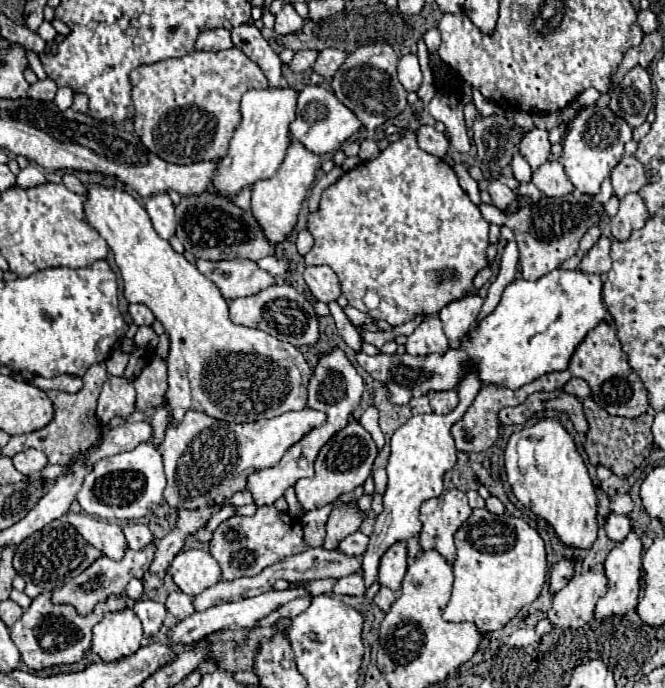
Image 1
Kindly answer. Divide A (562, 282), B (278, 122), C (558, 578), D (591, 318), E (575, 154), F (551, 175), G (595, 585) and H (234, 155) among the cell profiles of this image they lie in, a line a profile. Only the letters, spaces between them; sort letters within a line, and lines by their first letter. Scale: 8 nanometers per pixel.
A D
B H
C
E
F
G

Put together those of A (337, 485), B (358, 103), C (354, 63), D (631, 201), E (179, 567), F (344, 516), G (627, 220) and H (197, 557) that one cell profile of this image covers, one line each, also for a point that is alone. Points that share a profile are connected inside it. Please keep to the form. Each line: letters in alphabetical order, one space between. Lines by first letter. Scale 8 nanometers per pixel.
A
B C
D G
E H
F

